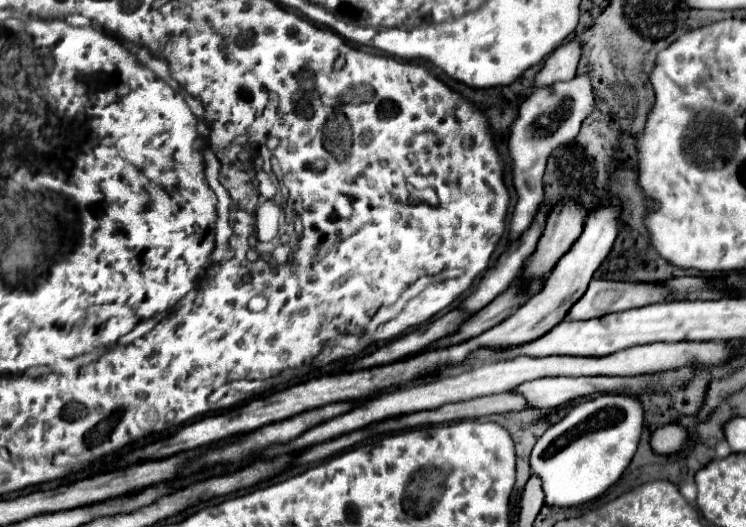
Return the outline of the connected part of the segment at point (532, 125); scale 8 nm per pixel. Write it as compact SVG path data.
M578 74L568 82L554 82L550 86L542 86L534 90L520 106L520 116L512 124L510 132L510 156L514 160L514 186L518 192L518 202L510 222L510 240L516 240L532 222L540 202L544 200L544 168L548 156L564 144L570 144L580 132L582 122L594 110L594 92L592 80L588 74Z

